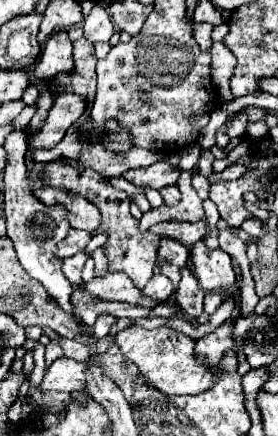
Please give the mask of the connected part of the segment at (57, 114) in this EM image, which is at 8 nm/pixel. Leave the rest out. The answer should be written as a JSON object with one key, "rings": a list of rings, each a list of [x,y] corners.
{"rings":[[[73,93],[59,95],[55,99],[53,107],[49,109],[43,127],[37,131],[27,129],[29,147],[33,147],[33,149],[55,147],[63,139],[63,135],[67,133],[71,123],[75,123],[83,113],[85,113],[85,101],[79,95],[73,95]]]}

